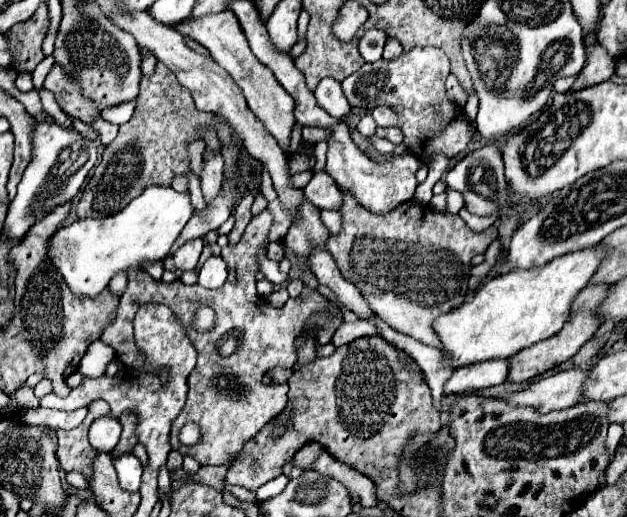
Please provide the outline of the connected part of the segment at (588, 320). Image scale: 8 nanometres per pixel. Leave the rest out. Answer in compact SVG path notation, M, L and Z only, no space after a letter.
M598 284L598 286L586 286L578 296L576 302L572 302L572 318L568 318L568 322L564 324L564 330L560 330L560 334L554 334L552 338L548 338L548 342L538 342L536 346L530 346L526 350L520 350L520 354L516 354L514 358L510 358L510 370L508 370L508 382L526 382L532 380L536 376L540 376L542 372L570 360L580 348L582 344L586 344L594 332L598 330L600 322L594 314L596 306L600 304L602 298L606 298L608 294L608 286L606 284Z

